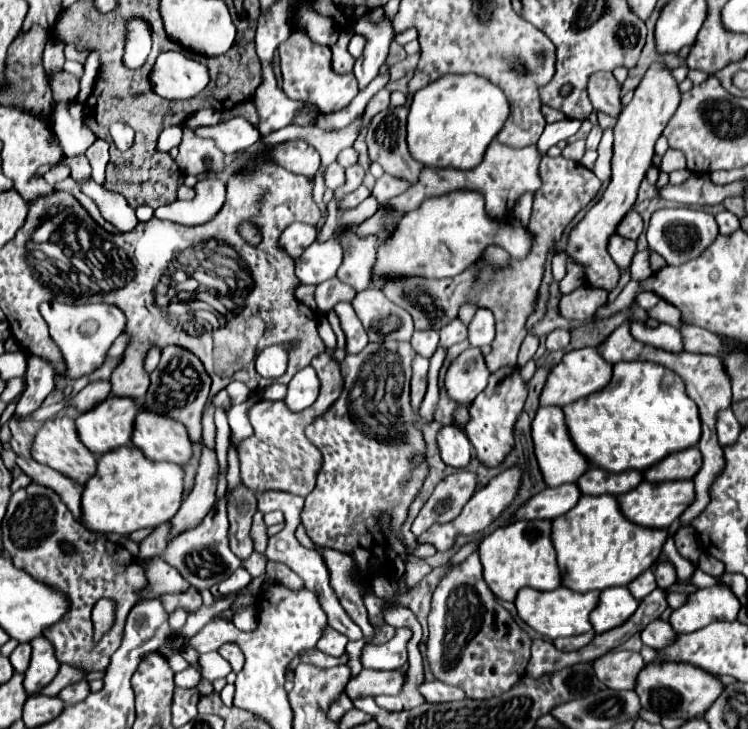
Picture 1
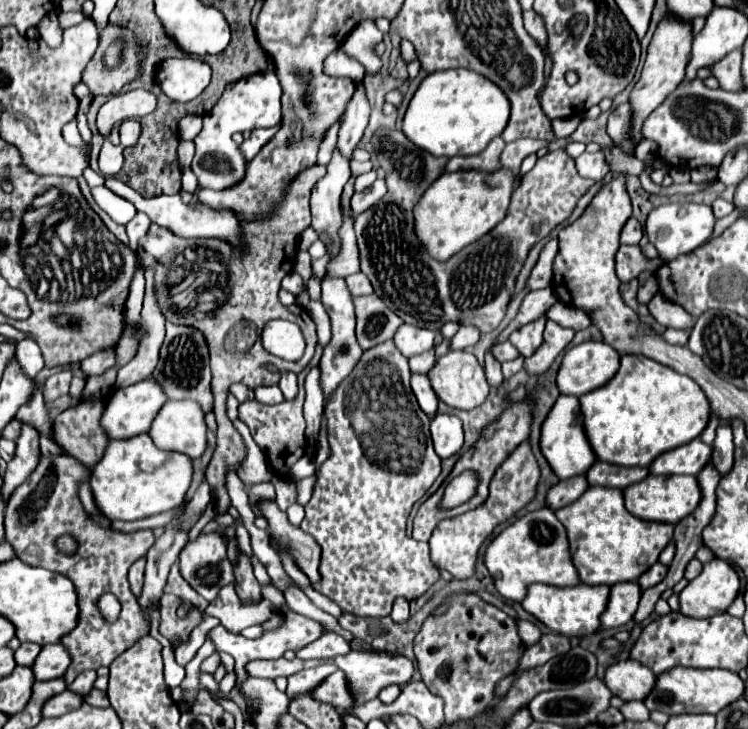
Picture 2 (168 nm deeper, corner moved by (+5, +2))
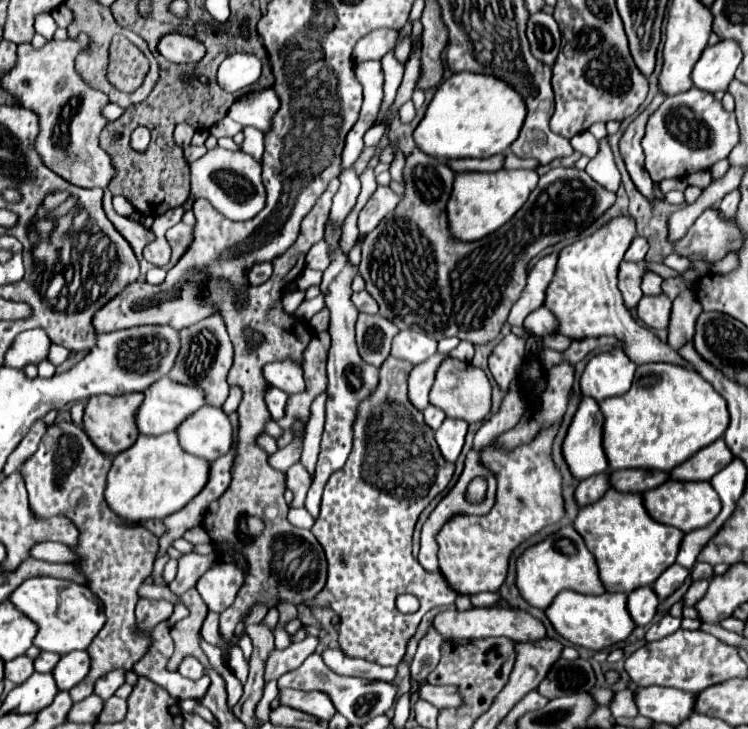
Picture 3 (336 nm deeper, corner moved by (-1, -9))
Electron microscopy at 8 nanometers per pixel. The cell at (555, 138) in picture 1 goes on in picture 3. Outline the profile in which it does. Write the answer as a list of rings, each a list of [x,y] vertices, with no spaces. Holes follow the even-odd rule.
[[[498,170],[498,172],[462,172],[456,174],[454,188],[446,206],[448,228],[454,240],[474,242],[504,226],[528,200],[538,184],[536,170]]]

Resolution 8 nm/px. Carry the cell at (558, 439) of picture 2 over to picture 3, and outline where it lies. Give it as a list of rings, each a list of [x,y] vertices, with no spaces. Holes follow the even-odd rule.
[[[582,398],[562,442],[562,456],[576,480],[606,472],[608,460],[602,448],[602,414],[596,400]]]

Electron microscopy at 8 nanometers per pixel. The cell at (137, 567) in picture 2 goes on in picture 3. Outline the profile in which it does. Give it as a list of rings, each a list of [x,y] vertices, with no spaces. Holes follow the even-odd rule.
[[[140,598],[138,604],[136,604],[138,626],[142,630],[150,630],[156,624],[168,620],[172,616],[172,610],[174,610],[174,606],[164,602],[164,600],[146,600],[146,598]]]

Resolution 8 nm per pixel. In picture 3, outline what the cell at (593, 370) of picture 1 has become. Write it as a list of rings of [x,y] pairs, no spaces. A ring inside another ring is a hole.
[[[620,348],[602,352],[588,360],[580,376],[580,392],[582,396],[594,398],[596,402],[622,396],[632,384],[634,370],[636,364],[630,362]]]

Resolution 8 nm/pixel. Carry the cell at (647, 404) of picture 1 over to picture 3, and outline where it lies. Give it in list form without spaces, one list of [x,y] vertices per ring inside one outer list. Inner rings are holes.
[[[642,364],[636,370],[632,388],[624,396],[606,398],[600,402],[600,412],[604,416],[604,452],[610,470],[640,468],[640,470],[662,470],[670,472],[674,466],[682,464],[694,456],[700,448],[718,440],[728,426],[726,400],[702,378],[698,372],[672,366],[672,364]]]

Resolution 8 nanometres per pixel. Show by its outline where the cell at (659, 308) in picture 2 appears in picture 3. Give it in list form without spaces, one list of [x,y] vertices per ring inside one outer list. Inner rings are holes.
[[[644,296],[638,302],[638,316],[648,328],[668,328],[672,302],[668,296]]]

